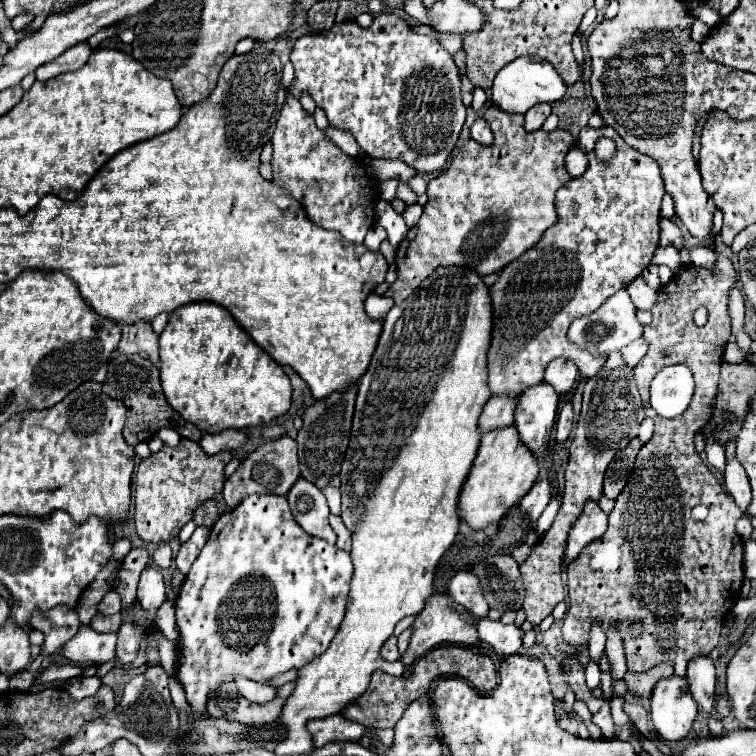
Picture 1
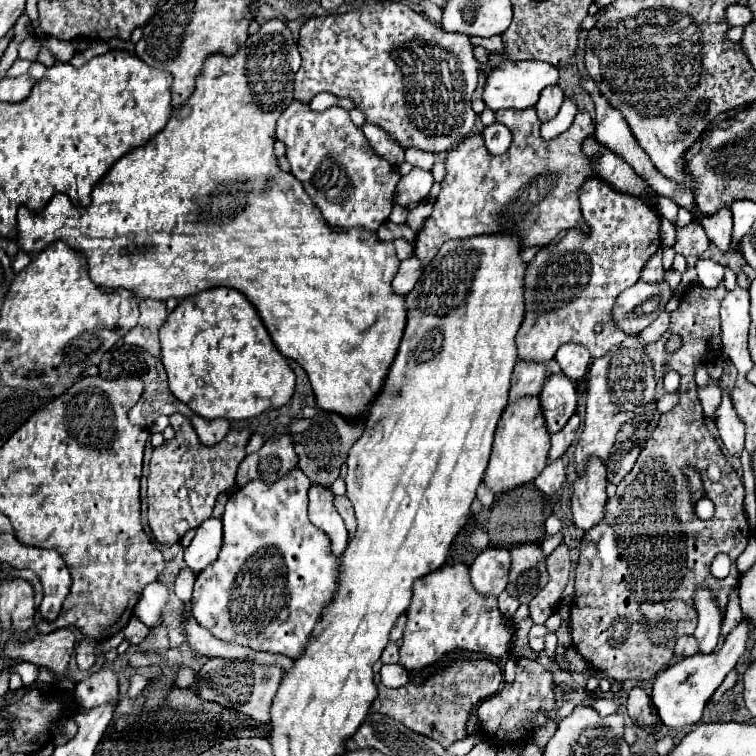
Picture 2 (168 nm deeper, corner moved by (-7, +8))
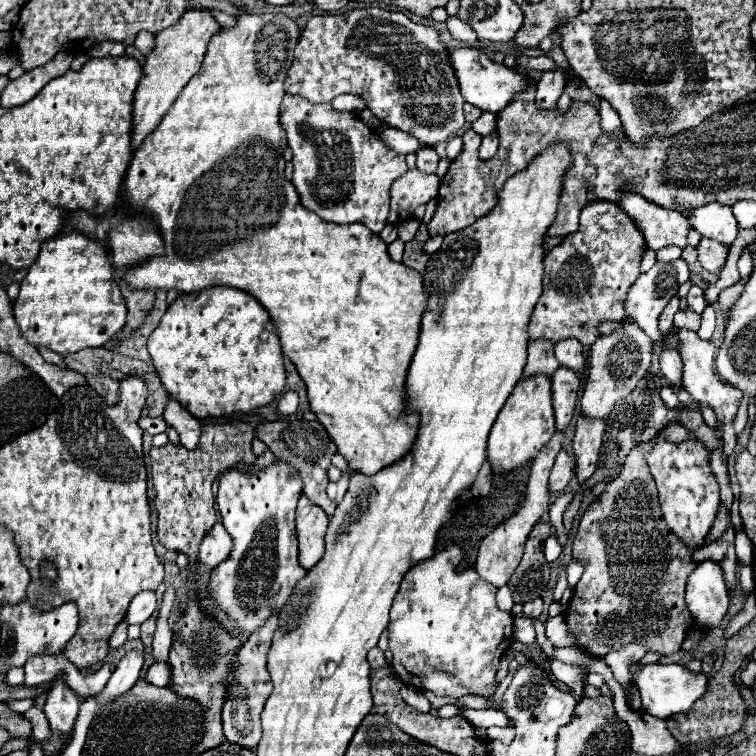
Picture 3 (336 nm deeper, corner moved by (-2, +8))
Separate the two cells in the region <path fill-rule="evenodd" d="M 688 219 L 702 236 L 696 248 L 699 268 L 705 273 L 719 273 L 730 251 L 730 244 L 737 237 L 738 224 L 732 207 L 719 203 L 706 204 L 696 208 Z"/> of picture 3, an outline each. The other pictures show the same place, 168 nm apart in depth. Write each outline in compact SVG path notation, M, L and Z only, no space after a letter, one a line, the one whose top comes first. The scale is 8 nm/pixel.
M719 203L696 208L688 219L702 237L730 245L737 237L738 224L732 207Z
M702 237L700 244L698 244L696 248L698 261L700 263L699 268L701 268L701 270L705 268L703 271L705 273L719 273L726 263L725 261L727 261L729 251L730 245Z

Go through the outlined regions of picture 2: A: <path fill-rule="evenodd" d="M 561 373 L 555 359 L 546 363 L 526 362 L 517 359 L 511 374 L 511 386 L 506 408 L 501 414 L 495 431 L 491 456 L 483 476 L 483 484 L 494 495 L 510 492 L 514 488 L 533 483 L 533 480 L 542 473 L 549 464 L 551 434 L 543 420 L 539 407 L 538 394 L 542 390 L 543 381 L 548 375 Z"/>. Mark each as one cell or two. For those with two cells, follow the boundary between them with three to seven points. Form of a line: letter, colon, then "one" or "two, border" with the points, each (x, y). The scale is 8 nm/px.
A: two, border (537, 397), (522, 397), (509, 403)

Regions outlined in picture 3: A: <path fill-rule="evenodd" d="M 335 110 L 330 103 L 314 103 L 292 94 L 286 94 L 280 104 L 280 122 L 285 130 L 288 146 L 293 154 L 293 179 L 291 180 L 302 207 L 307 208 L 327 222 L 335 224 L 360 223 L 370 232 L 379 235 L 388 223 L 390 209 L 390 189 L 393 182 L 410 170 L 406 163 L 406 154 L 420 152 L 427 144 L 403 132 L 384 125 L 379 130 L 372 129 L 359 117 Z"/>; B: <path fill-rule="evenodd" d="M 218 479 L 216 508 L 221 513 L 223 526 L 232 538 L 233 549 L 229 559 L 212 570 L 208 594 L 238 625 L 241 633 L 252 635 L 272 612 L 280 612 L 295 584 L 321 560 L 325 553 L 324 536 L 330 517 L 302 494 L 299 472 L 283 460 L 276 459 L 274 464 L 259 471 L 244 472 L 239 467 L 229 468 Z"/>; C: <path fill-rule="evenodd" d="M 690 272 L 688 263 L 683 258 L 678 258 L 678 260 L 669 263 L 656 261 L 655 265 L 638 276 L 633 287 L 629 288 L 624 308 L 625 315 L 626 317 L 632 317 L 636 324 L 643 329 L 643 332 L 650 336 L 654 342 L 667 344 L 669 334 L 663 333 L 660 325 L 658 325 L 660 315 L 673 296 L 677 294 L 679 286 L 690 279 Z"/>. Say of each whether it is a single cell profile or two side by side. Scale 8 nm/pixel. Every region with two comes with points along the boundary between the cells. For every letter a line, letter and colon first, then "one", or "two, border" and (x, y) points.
A: two, border (378, 130), (377, 133), (386, 144), (405, 155)
B: two, border (301, 492), (295, 509), (295, 532), (298, 563), (307, 570)
C: one

